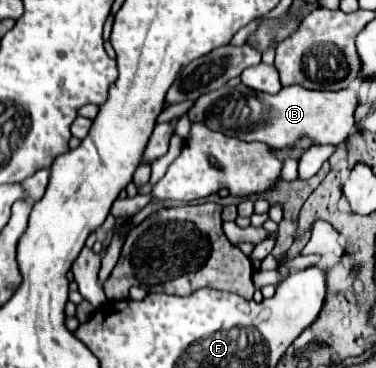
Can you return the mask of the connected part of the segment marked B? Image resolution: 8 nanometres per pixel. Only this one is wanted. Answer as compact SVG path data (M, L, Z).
M247 85L221 87L201 95L187 111L191 123L205 123L211 131L237 137L241 141L261 141L271 147L283 149L299 141L299 137L311 137L317 145L339 145L353 129L353 113L357 99L353 89L343 91L311 91L301 85L283 87L277 95L259 93Z

